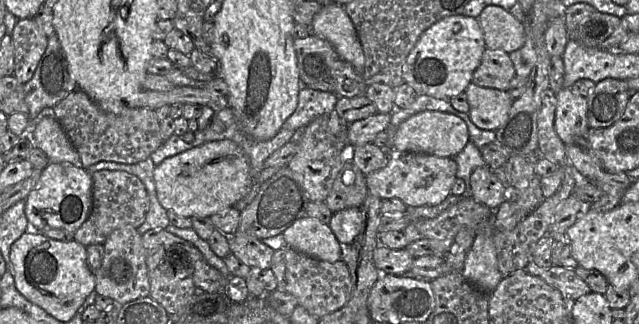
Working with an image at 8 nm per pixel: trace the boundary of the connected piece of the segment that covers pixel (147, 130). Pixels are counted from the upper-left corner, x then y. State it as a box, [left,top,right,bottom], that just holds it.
[52,88,163,169]

